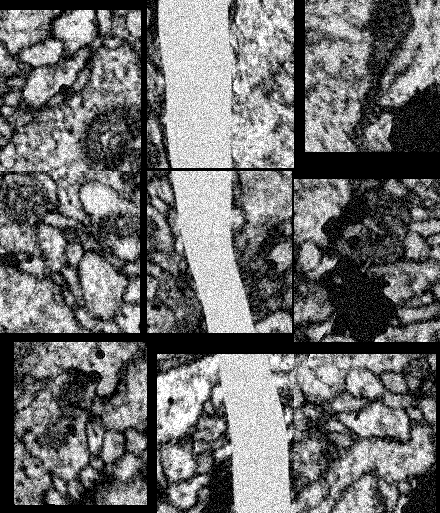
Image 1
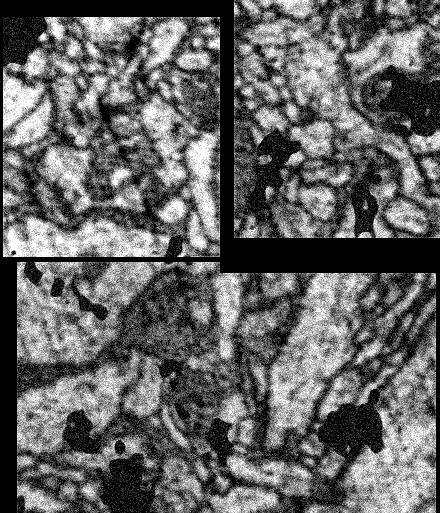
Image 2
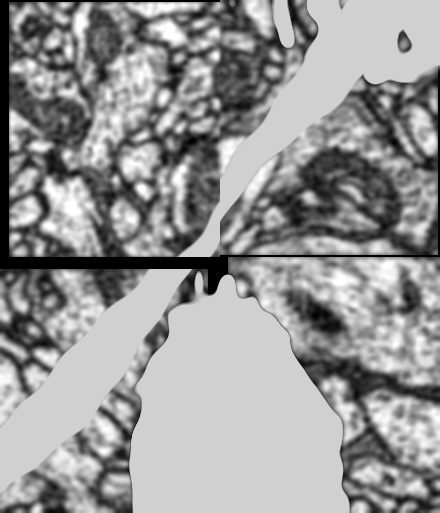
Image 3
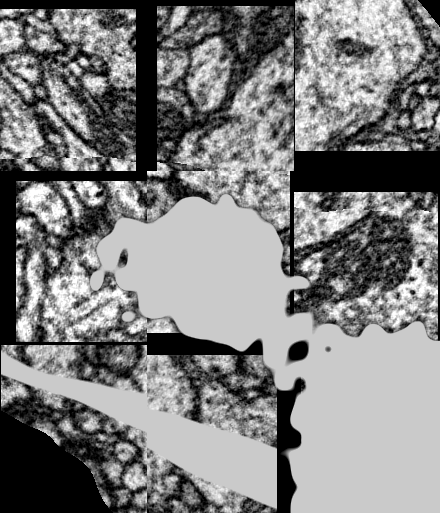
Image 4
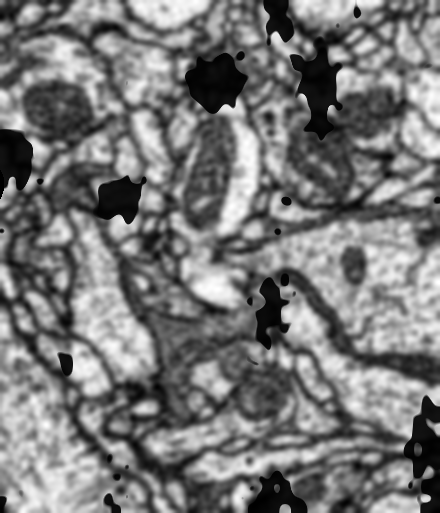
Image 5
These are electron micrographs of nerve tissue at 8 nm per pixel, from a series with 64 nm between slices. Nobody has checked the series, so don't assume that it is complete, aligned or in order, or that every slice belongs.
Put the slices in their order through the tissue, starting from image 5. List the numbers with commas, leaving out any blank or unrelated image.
5, 2, 3, 1, 4

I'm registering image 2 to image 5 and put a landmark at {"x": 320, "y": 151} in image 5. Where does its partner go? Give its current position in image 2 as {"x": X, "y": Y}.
{"x": 124, "y": 152}

